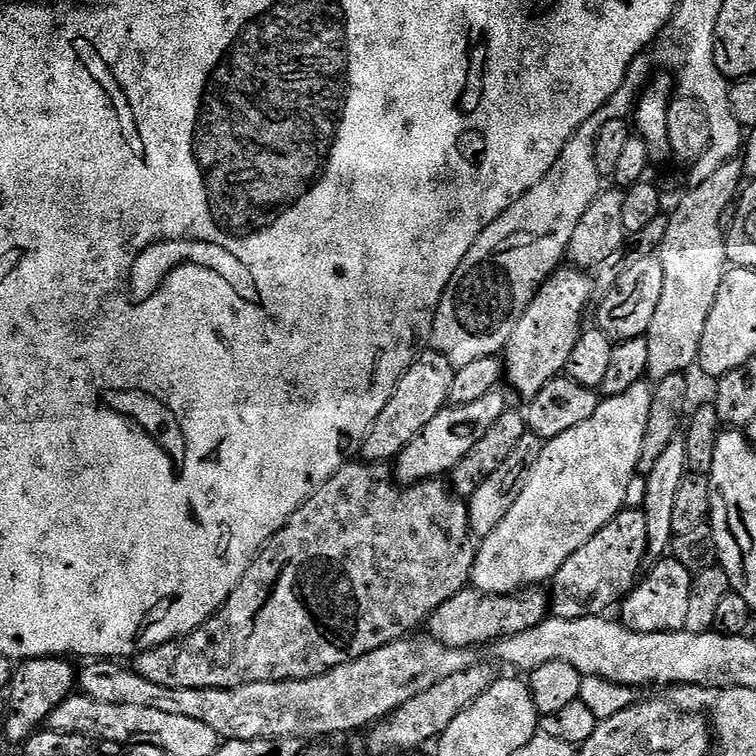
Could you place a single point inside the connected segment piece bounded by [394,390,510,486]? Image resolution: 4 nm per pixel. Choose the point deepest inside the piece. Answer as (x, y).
(449, 436)

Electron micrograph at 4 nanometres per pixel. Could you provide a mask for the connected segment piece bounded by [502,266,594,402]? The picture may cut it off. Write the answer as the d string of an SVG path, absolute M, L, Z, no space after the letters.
M575 266L557 268L540 285L502 353L506 384L521 396L521 401L533 400L546 382L567 369L574 342L578 342L582 331L580 315L591 300L594 300L593 277Z

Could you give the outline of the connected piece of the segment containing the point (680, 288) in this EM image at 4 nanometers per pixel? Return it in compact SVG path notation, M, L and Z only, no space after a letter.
M739 159L727 160L714 174L706 178L706 182L689 187L688 193L680 200L680 205L668 216L666 238L661 242L658 255L662 262L662 298L658 301L658 310L654 310L654 318L650 322L647 334L650 346L650 362L648 363L649 381L655 382L670 374L687 373L688 367L695 365L700 359L702 333L706 330L706 318L710 318L710 310L714 306L714 298L718 298L718 286L722 286L722 278L728 271L728 255L726 254L726 213L733 207L742 185L745 183L744 165Z

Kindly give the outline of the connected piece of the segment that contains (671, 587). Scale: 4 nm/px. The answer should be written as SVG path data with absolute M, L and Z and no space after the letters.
M660 558L653 564L656 565L653 568L651 565L641 575L636 587L624 597L618 608L618 619L638 634L682 632L686 626L694 573L674 558Z

